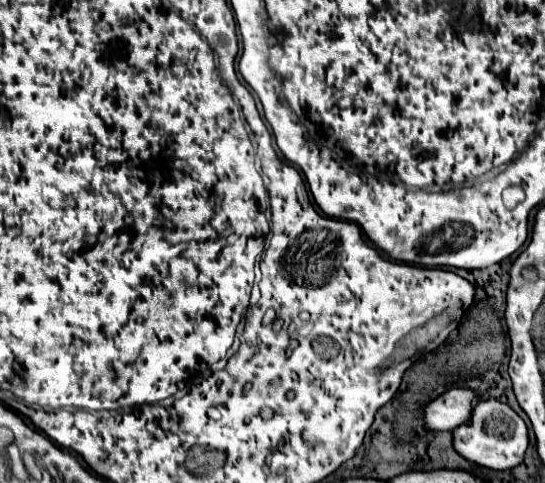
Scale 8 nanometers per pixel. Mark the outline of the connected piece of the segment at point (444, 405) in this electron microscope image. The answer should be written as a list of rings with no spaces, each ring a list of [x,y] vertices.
[[[456,387],[442,393],[426,405],[426,427],[432,431],[454,431],[472,421],[472,409],[478,395],[468,387]]]

